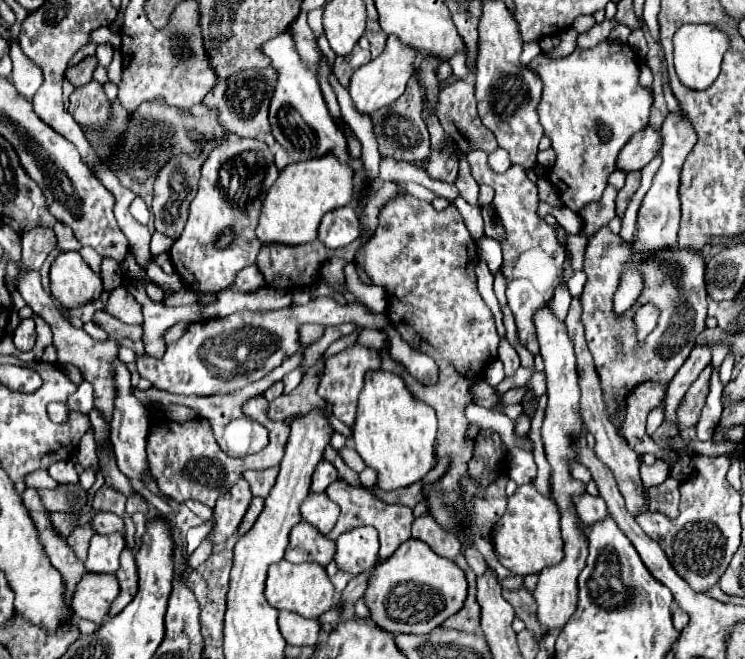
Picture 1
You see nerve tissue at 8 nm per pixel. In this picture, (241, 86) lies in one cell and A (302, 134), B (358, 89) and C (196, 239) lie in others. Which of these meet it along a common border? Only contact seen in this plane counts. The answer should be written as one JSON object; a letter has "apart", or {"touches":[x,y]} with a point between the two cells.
{"A":{"touches":[271,96]},"B":"apart","C":{"touches":[242,137]}}

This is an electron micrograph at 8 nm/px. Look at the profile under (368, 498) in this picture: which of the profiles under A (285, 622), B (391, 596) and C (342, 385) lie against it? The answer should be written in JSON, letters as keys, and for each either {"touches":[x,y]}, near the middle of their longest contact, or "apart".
{"A":"apart","B":{"touches":[398,547]},"C":"apart"}

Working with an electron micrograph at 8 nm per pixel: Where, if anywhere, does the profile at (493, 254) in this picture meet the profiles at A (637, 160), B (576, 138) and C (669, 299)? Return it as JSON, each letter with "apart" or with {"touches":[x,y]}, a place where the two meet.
{"A":"apart","B":"apart","C":"apart"}

